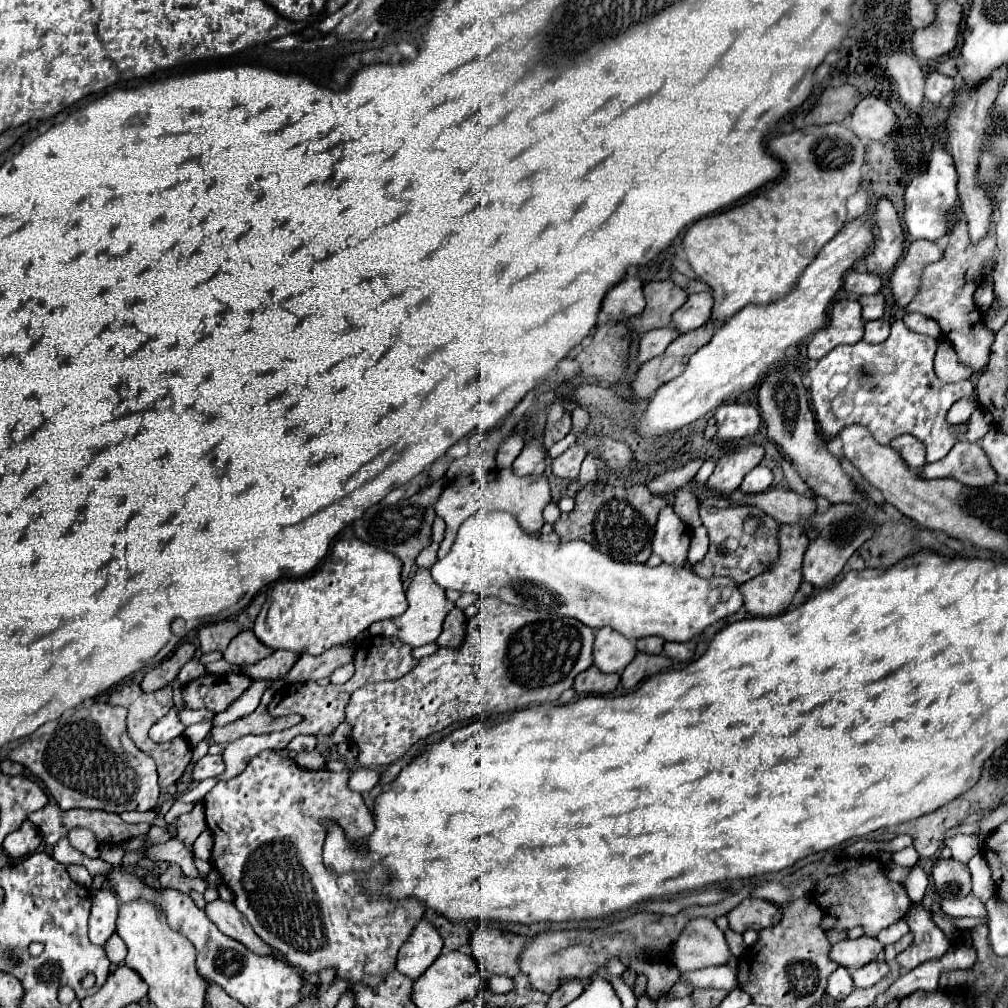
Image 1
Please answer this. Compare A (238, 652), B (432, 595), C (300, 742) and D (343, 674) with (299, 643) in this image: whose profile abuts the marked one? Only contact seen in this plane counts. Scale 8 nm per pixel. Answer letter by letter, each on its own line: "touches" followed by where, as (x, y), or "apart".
A: touches (262, 642)
B: touches (393, 616)
C: apart
D: apart

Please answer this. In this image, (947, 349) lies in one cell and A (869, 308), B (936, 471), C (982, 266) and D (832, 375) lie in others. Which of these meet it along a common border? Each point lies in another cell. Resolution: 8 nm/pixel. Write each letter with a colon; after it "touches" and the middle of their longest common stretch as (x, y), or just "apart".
A: apart
B: apart
C: touches (957, 354)
D: touches (937, 374)

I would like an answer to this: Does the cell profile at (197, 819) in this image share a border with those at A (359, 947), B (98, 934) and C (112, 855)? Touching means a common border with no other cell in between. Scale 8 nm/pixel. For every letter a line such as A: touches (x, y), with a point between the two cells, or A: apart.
A: touches (203, 815)
B: apart
C: apart

